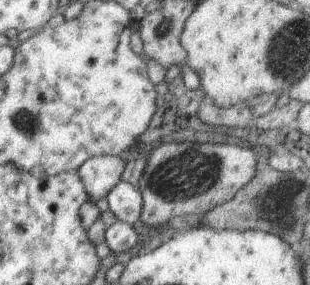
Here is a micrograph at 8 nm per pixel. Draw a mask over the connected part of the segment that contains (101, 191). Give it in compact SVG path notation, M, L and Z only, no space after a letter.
M99 155L86 160L77 172L81 177L85 192L96 202L105 198L108 192L121 180L125 163L119 156Z

